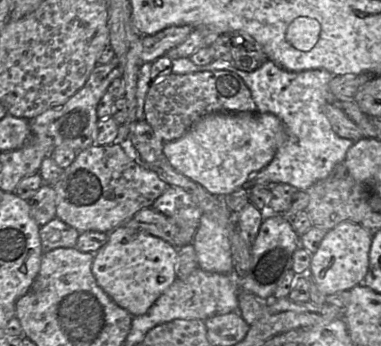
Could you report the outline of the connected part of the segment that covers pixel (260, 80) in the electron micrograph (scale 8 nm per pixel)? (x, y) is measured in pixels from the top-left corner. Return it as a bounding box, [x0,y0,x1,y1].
[172,58,356,190]

